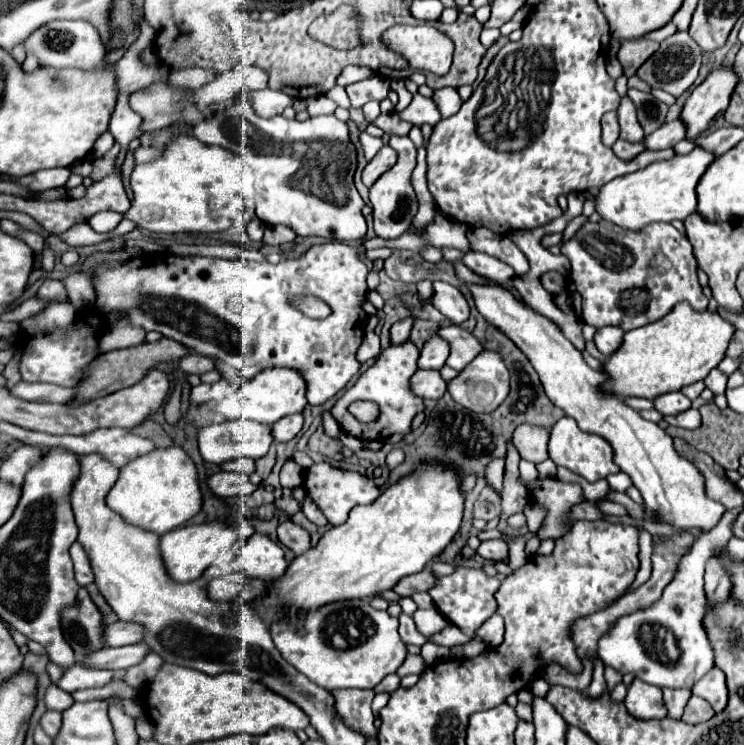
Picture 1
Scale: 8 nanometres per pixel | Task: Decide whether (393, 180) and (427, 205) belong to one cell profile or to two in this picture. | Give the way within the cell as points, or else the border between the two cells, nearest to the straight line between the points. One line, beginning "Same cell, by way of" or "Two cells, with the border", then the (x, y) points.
Two cells, with the border (411, 226), (419, 207), (411, 180), (412, 171), (417, 163), (417, 148)

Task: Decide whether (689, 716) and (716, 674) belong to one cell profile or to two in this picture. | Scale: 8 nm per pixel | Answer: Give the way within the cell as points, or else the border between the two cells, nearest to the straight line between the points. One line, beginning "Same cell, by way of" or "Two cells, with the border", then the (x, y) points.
Two cells, with the border (690, 694), (699, 695), (700, 697), (702, 697), (702, 699), (708, 701), (708, 703), (712, 706), (712, 709), (714, 709), (715, 714)

